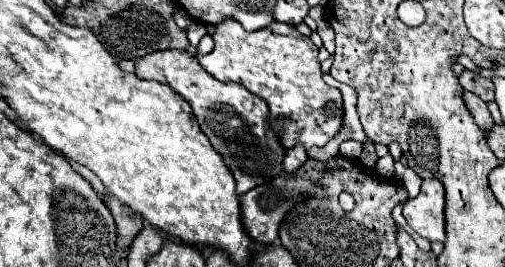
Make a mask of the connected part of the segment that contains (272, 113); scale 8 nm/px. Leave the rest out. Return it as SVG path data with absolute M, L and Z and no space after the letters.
M225 20L217 24L213 40L213 52L197 56L199 64L217 80L237 82L265 100L269 106L269 124L275 134L279 134L283 148L293 148L297 144L307 150L323 148L339 134L345 114L343 94L323 82L321 64L317 60L319 48L309 36L299 34L293 26L281 22L257 32L247 32L235 20Z

